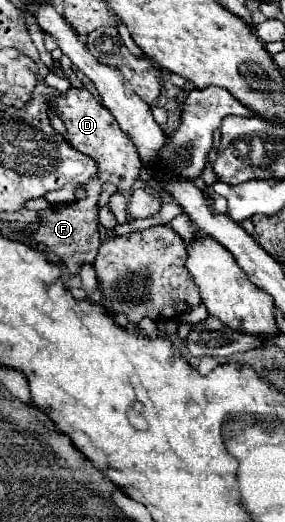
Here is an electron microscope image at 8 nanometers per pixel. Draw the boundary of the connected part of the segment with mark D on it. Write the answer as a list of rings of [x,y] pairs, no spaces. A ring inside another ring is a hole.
[[[70,87],[66,93],[60,93],[52,101],[52,107],[56,109],[56,113],[66,125],[68,143],[80,153],[86,153],[98,161],[98,179],[102,179],[104,183],[114,183],[118,191],[130,191],[130,187],[140,177],[138,173],[142,169],[142,161],[138,157],[138,149],[134,149],[130,137],[122,133],[117,121],[110,115],[110,111],[104,109],[85,88],[73,87]]]

